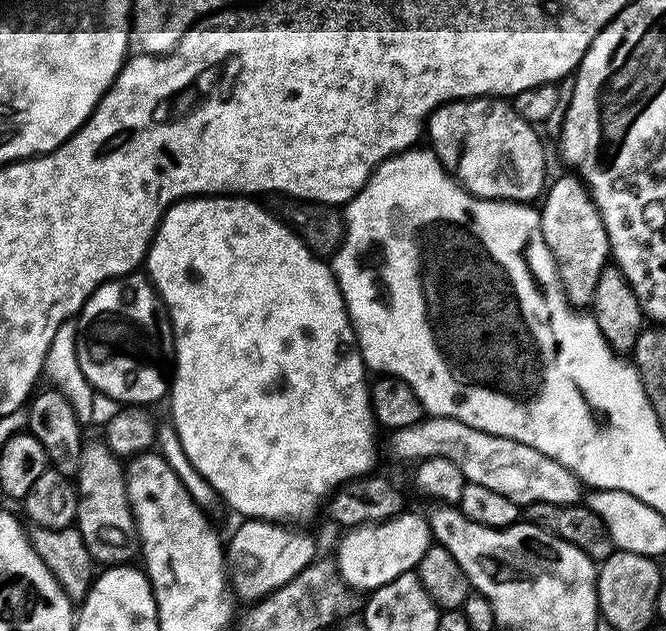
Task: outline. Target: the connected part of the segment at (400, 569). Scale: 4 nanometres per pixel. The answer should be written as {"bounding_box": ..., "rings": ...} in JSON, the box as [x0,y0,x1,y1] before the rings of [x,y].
{"bounding_box":[334,510,434,594],"rings":[[[405,510],[393,520],[384,520],[381,524],[362,524],[358,528],[349,528],[343,535],[334,555],[336,569],[349,588],[361,593],[364,591],[364,594],[415,570],[418,562],[422,562],[422,554],[426,554],[426,550],[434,543],[431,523],[411,510]]]}

